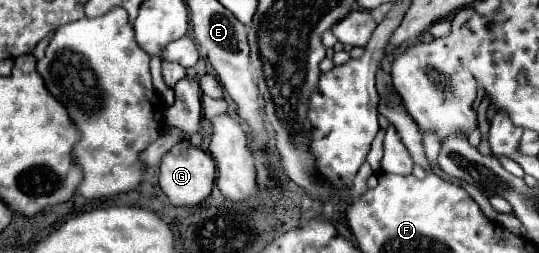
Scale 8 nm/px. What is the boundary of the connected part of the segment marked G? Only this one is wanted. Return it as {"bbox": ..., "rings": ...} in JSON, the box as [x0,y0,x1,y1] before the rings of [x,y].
{"bbox":[158,140,216,206],"rings":[[[180,140],[162,156],[160,174],[158,174],[160,188],[174,206],[196,206],[196,204],[200,204],[212,192],[214,176],[216,176],[216,164],[214,164],[212,156],[208,156],[202,148],[192,146],[190,140]]]}

